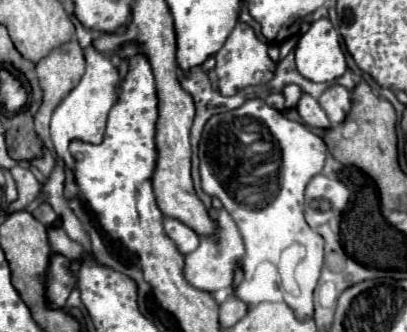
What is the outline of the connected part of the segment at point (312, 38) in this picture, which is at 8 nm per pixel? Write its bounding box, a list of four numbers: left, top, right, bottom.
[294,18,346,84]

